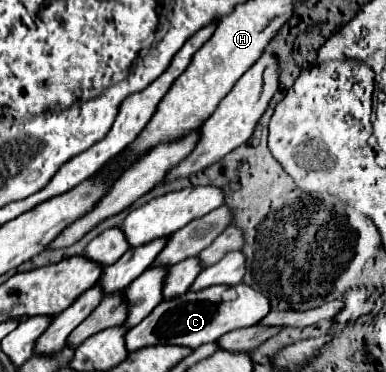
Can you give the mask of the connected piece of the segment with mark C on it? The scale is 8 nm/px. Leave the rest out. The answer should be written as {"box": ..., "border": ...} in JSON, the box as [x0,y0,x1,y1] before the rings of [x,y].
{"box":[127,283,269,351],"border":[[[245,283],[213,285],[201,291],[187,291],[179,297],[161,301],[139,325],[131,327],[131,331],[127,331],[127,349],[137,351],[141,347],[159,343],[185,345],[197,349],[199,345],[217,341],[221,335],[233,329],[257,325],[269,311],[269,299]]]}

